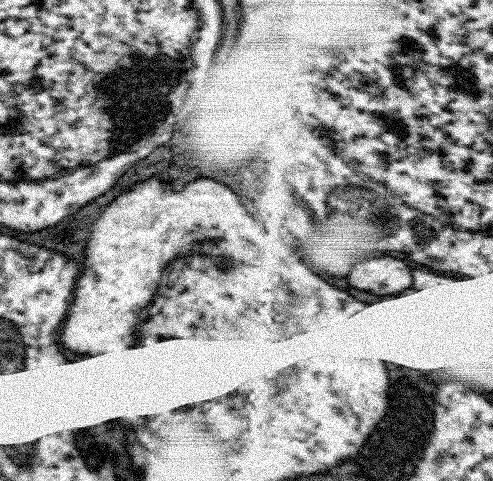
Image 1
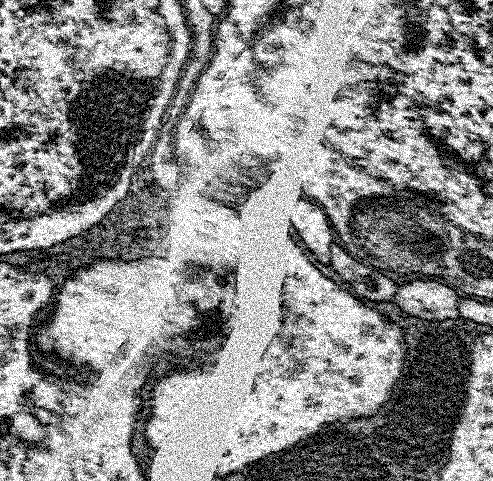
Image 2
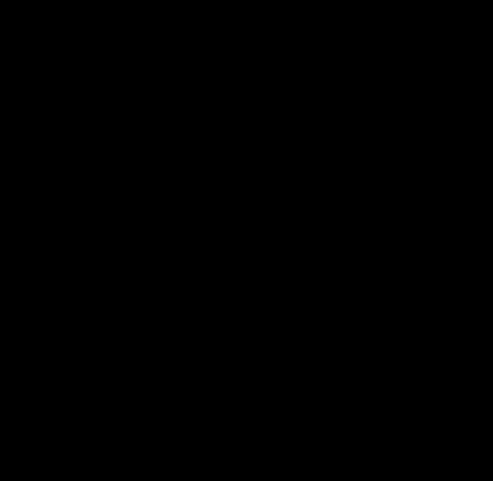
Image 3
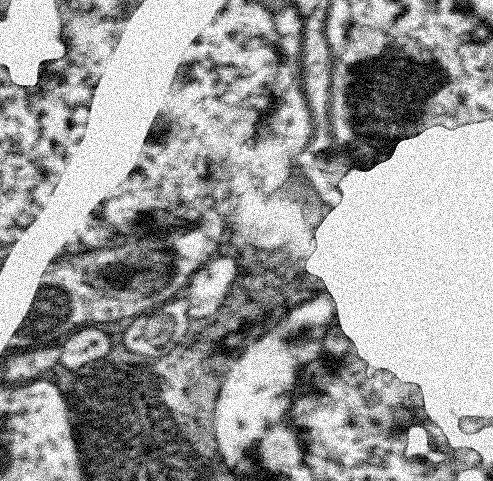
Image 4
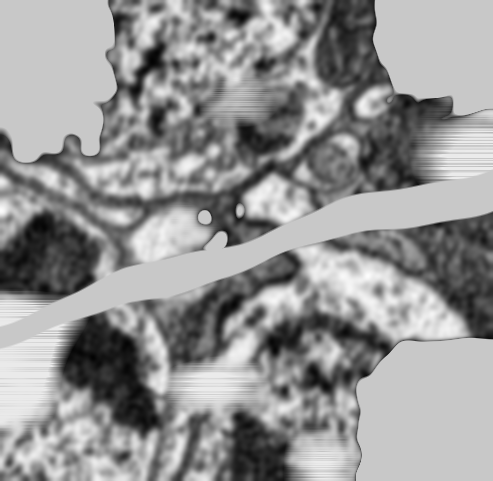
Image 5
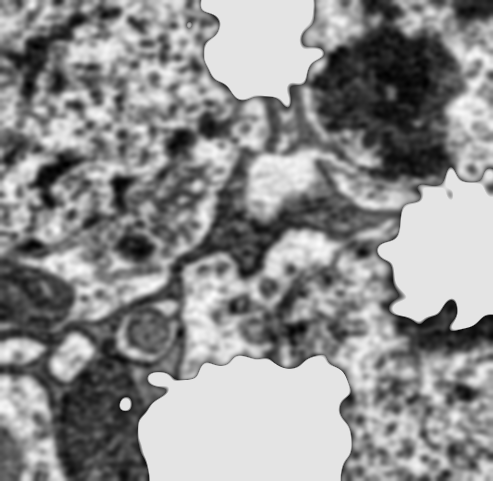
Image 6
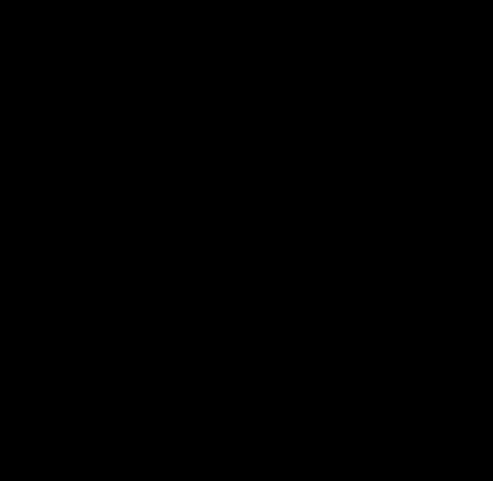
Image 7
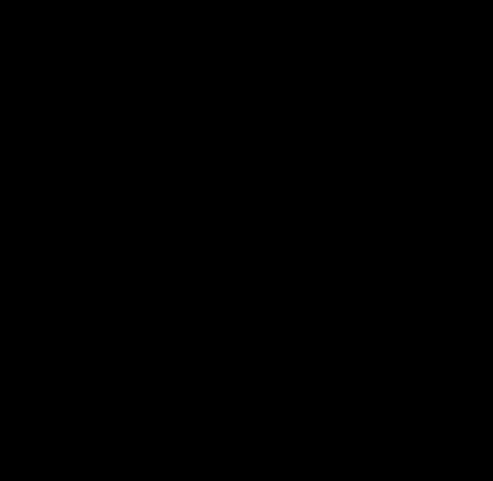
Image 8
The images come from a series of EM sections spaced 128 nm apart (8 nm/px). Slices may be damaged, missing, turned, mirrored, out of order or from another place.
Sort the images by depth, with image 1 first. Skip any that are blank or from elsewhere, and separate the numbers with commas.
1, 2, 4, 5, 6

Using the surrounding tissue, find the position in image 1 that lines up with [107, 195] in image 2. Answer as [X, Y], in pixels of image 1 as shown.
[138, 150]

